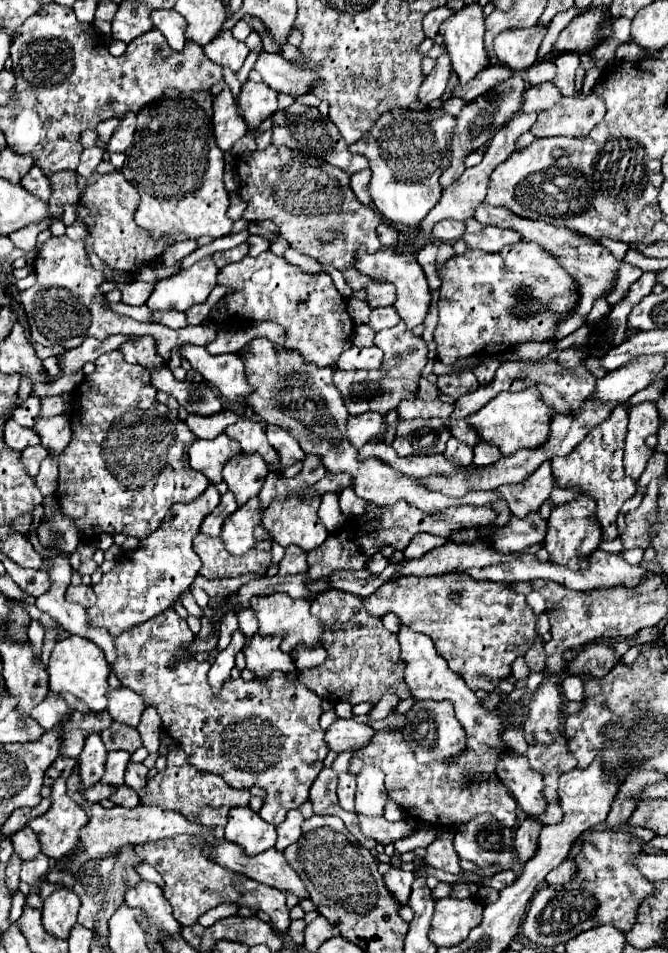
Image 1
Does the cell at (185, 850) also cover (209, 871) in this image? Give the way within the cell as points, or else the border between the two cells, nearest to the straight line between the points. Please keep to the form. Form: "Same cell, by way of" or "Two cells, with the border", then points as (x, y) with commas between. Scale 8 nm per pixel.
Same cell, by way of (198, 859)

